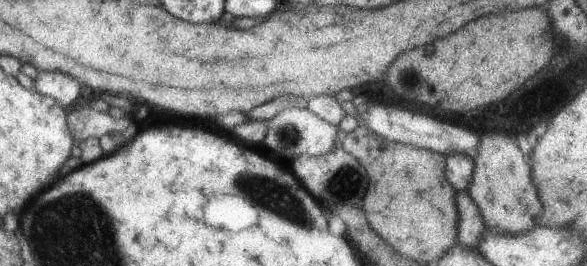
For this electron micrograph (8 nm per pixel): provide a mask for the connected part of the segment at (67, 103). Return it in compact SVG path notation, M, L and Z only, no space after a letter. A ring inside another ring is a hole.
M40 71L33 79L35 90L42 95L55 99L63 108L73 107L76 99L82 93L83 85L64 73L52 73L52 71Z

